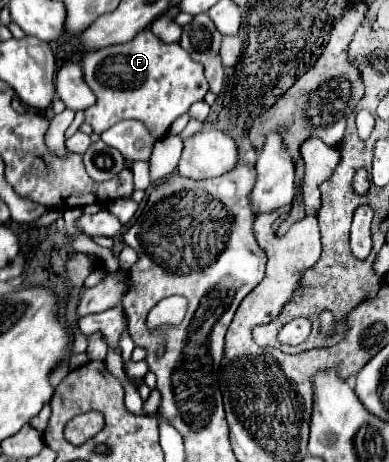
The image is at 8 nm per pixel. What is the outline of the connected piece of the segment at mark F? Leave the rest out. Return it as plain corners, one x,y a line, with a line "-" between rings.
149,28
141,30
131,42
83,54
81,68
85,82
97,96
97,104
85,110
85,122
93,126
95,134
103,134
121,120
135,118
145,122
155,138
163,138
169,126
193,102
203,100
209,90
203,66
193,62
179,44
161,42

